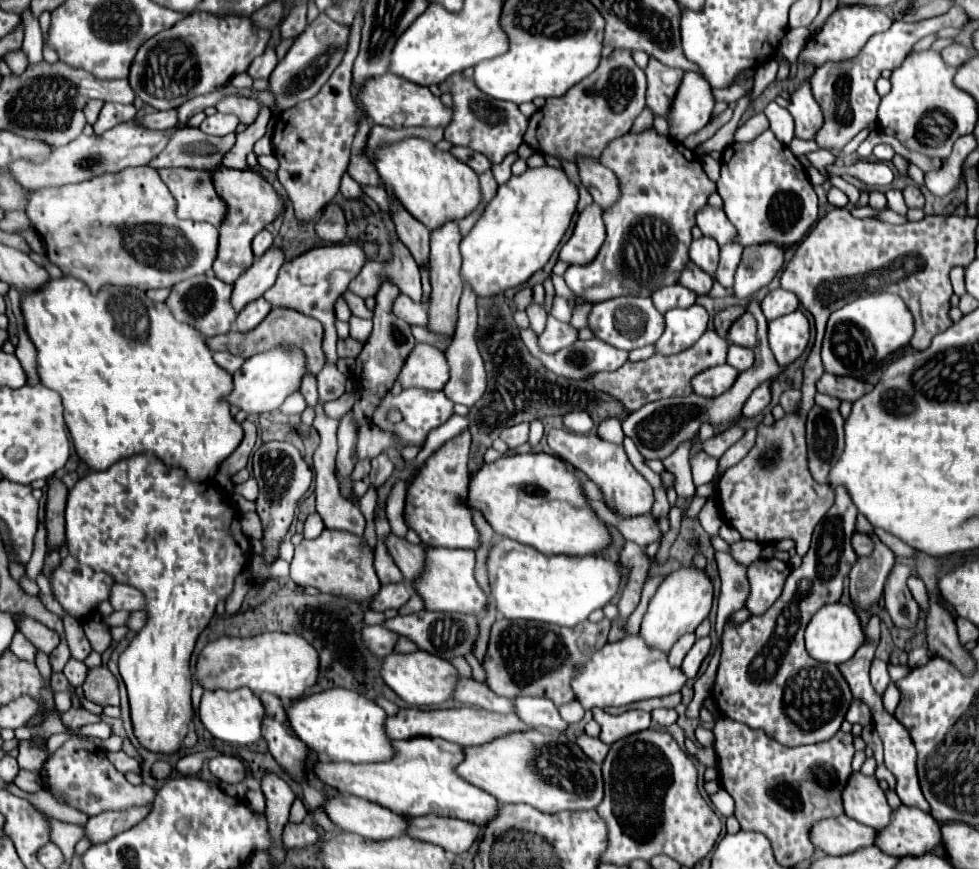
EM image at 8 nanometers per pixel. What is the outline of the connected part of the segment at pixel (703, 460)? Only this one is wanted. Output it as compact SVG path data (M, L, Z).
M698 452L690 458L690 468L692 468L694 486L702 486L702 484L714 480L716 470L718 470L718 460L710 458L706 452Z

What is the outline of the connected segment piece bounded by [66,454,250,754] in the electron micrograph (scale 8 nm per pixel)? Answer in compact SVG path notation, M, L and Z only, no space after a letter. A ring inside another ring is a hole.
M138 454L116 462L106 472L90 472L76 482L66 504L66 540L70 554L82 564L144 592L148 622L120 654L118 668L128 690L134 736L142 748L154 754L178 752L194 714L190 700L190 656L196 638L210 622L218 600L232 592L234 578L250 556L250 544L242 532L240 516L230 500L222 498L212 480L200 484L190 482L182 470L166 470L160 460Z

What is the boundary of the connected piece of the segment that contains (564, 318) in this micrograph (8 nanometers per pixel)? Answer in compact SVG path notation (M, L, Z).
M556 295L554 297L551 314L562 322L569 322L572 316L568 300Z

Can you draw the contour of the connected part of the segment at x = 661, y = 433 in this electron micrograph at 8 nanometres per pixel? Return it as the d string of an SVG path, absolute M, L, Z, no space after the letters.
M750 300L746 310L756 318L758 322L758 342L754 346L754 352L756 352L756 362L752 368L748 368L746 372L740 372L738 374L738 380L734 382L734 386L718 396L718 398L702 398L698 394L692 394L692 396L686 396L686 398L666 398L666 400L658 400L658 402L650 402L646 406L642 406L640 410L636 410L634 414L630 414L624 422L622 422L622 430L626 436L630 436L638 448L638 452L646 458L646 460L664 460L666 456L670 456L680 442L684 440L690 440L698 428L704 424L704 422L710 422L712 426L720 426L720 424L726 424L726 422L732 422L746 398L750 398L750 394L754 392L754 388L758 388L758 384L770 380L770 378L776 378L784 372L782 366L778 366L770 346L768 346L768 322L760 310L760 302L758 300Z

